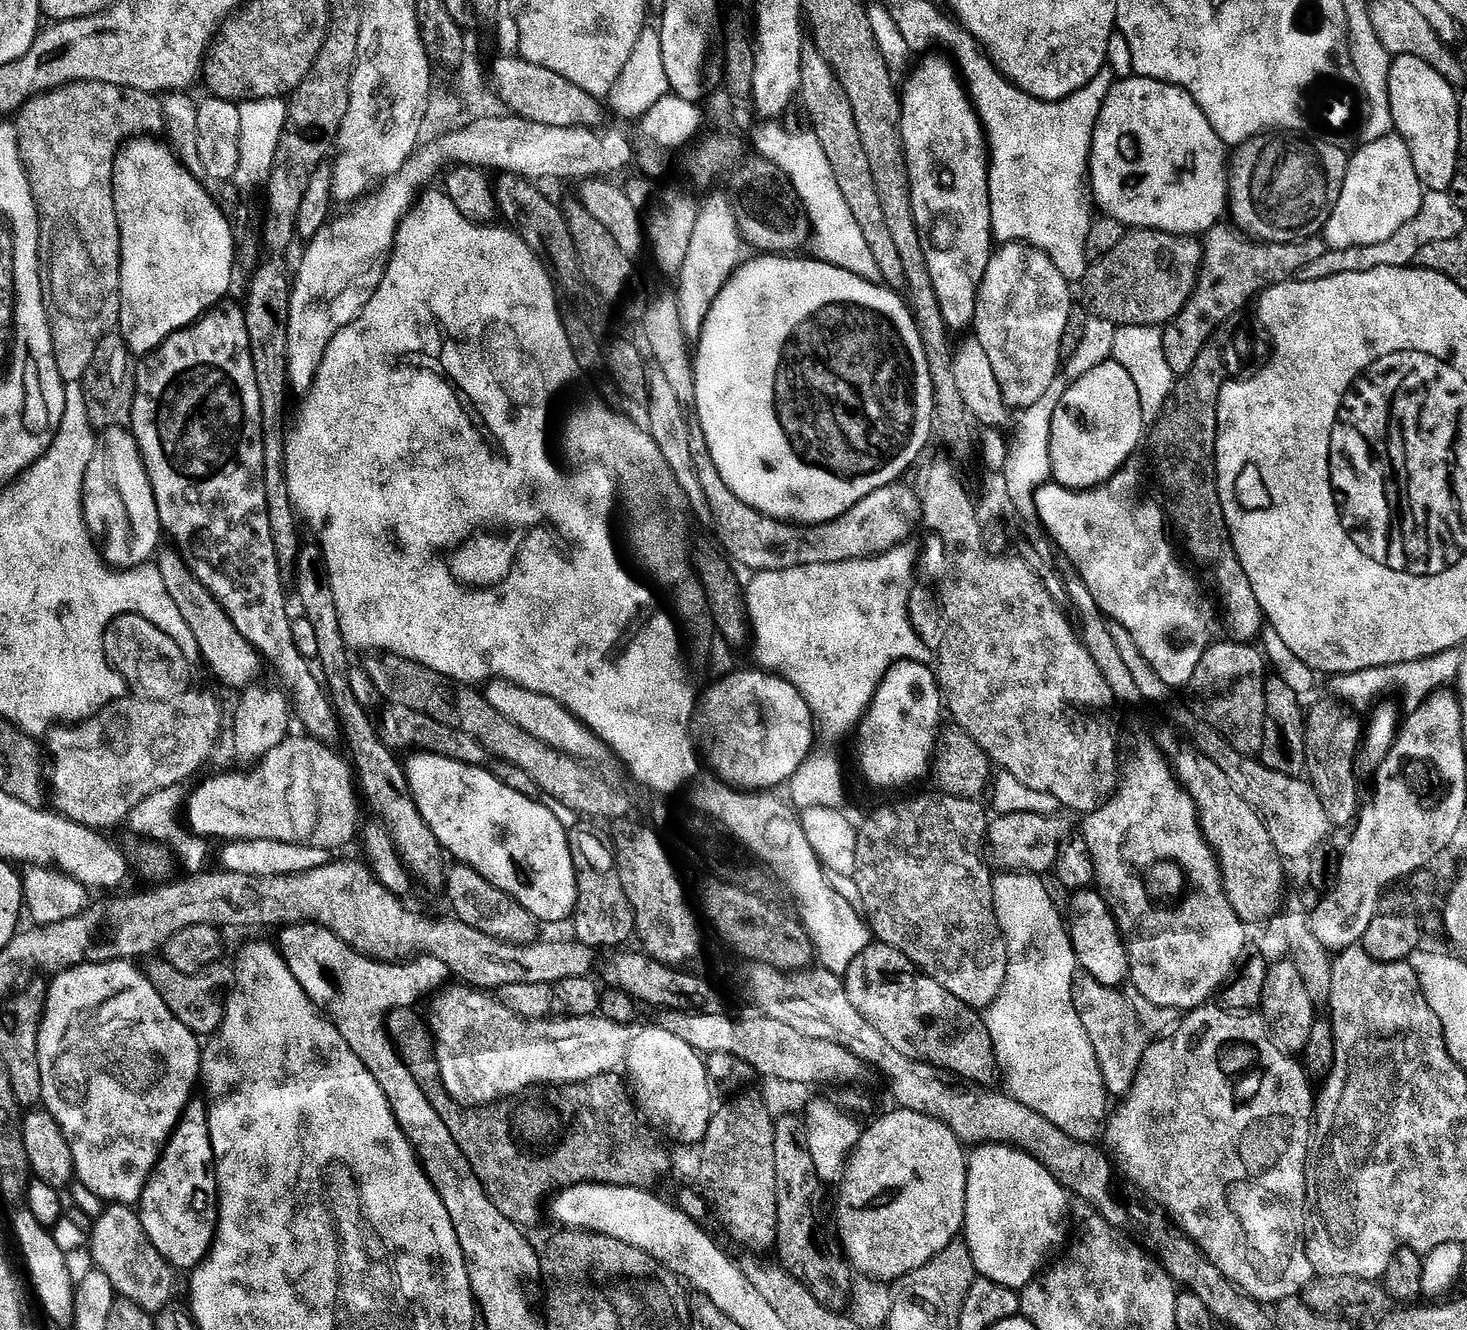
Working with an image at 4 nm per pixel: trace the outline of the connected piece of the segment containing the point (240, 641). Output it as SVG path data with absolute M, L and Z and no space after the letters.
M172 546L160 547L154 555L154 568L163 593L170 596L172 608L182 617L191 643L195 648L197 646L211 674L230 690L244 690L252 685L264 665L260 654L240 636L229 616L217 605L213 595L202 590L201 584L195 579L179 551Z

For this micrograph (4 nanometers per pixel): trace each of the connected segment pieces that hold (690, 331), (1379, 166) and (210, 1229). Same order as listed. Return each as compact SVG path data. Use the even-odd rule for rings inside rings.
M705 198L701 201L698 220L695 221L690 245L685 254L683 266L678 275L678 290L676 290L677 306L679 308L679 320L682 324L684 339L687 343L695 343L701 336L702 328L708 316L713 303L719 296L723 287L731 277L731 273L741 268L746 261L750 261L755 257L756 250L744 237L744 233L740 229L739 215L731 212L730 209L722 206L722 202L718 198Z
M1393 132L1383 140L1365 143L1351 158L1340 194L1322 226L1325 247L1335 253L1384 243L1418 214L1423 193L1424 187L1402 136Z
M203 1099L189 1100L180 1123L176 1125L176 1131L168 1139L167 1146L160 1154L160 1162L144 1188L138 1211L138 1219L149 1242L172 1268L195 1270L208 1259L208 1253L212 1251L212 1242L216 1239L216 1221L220 1217L220 1191L216 1189L216 1159L210 1142L208 1110Z

